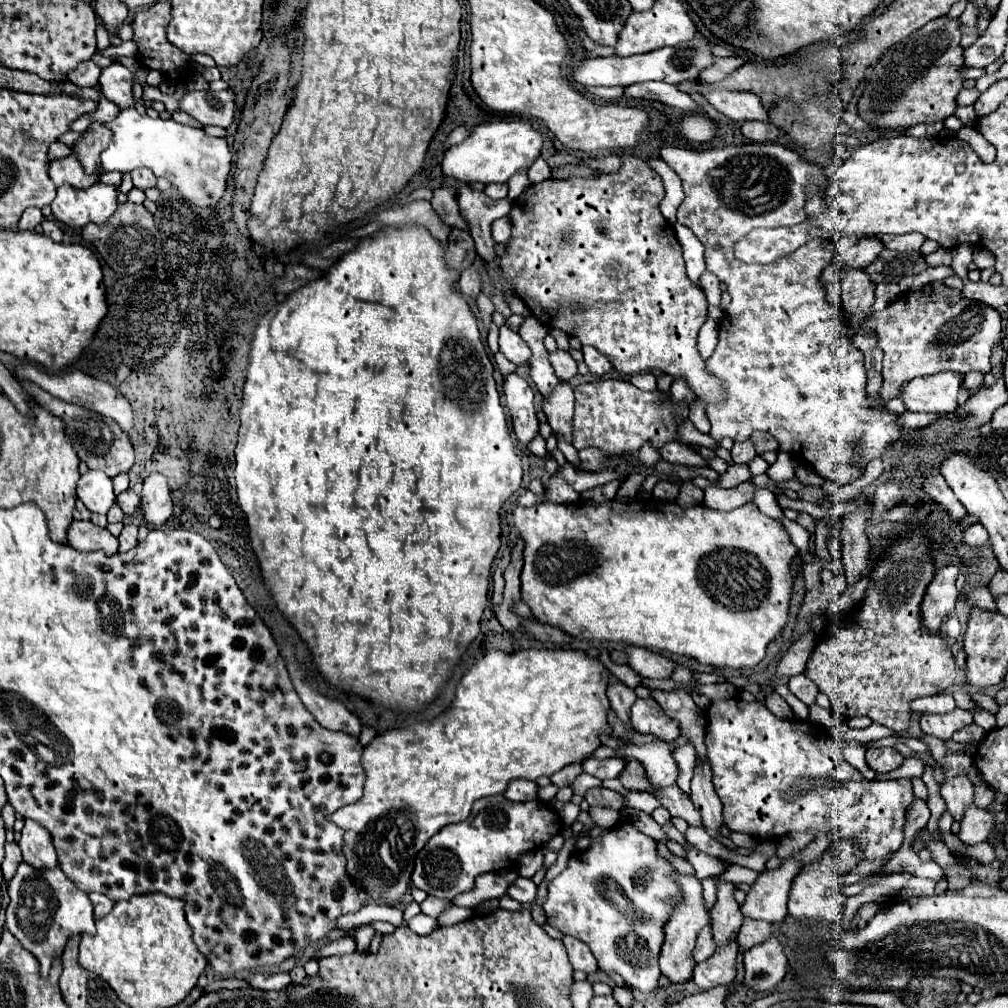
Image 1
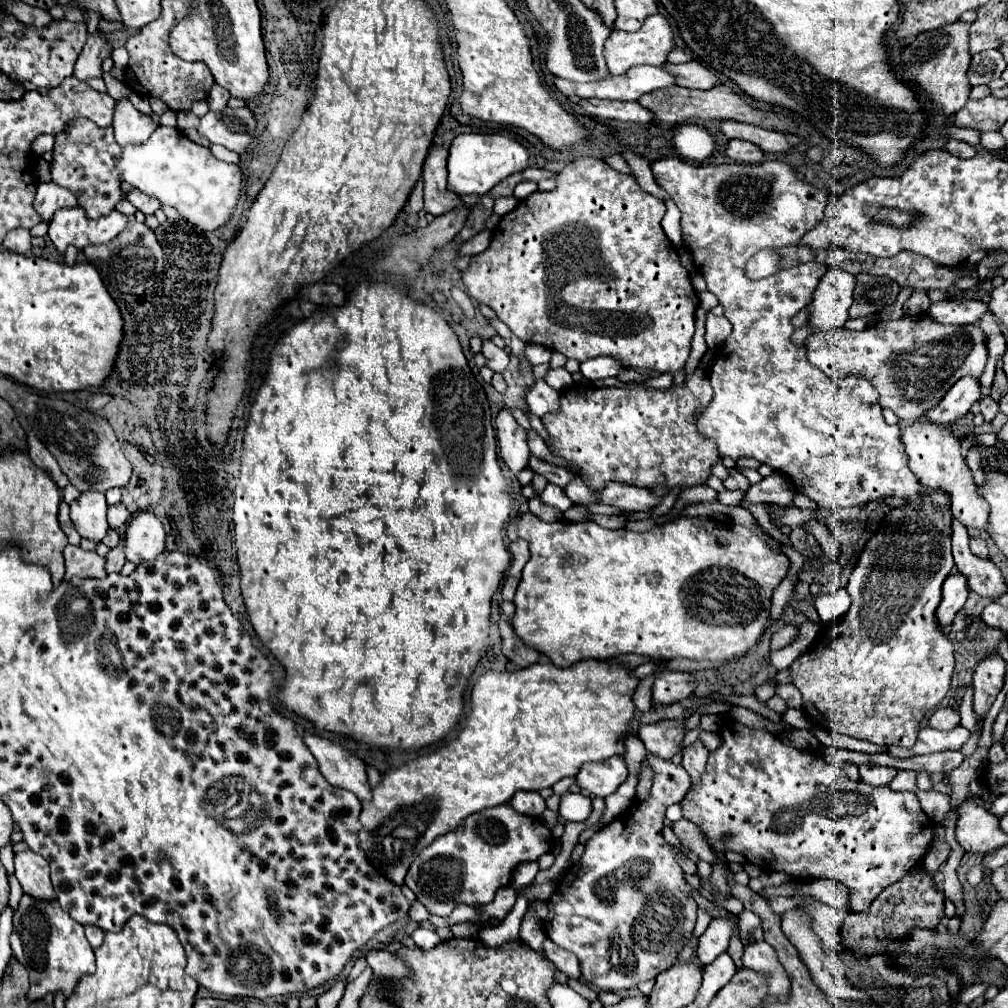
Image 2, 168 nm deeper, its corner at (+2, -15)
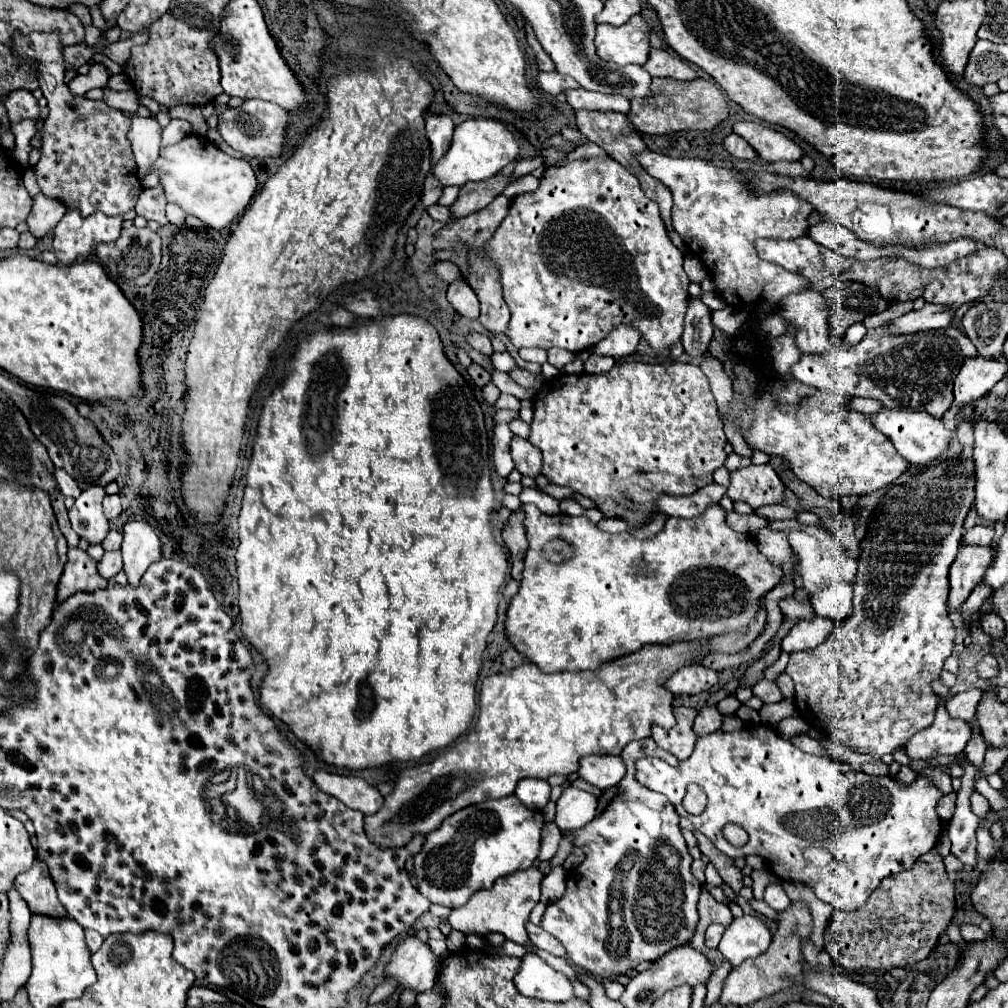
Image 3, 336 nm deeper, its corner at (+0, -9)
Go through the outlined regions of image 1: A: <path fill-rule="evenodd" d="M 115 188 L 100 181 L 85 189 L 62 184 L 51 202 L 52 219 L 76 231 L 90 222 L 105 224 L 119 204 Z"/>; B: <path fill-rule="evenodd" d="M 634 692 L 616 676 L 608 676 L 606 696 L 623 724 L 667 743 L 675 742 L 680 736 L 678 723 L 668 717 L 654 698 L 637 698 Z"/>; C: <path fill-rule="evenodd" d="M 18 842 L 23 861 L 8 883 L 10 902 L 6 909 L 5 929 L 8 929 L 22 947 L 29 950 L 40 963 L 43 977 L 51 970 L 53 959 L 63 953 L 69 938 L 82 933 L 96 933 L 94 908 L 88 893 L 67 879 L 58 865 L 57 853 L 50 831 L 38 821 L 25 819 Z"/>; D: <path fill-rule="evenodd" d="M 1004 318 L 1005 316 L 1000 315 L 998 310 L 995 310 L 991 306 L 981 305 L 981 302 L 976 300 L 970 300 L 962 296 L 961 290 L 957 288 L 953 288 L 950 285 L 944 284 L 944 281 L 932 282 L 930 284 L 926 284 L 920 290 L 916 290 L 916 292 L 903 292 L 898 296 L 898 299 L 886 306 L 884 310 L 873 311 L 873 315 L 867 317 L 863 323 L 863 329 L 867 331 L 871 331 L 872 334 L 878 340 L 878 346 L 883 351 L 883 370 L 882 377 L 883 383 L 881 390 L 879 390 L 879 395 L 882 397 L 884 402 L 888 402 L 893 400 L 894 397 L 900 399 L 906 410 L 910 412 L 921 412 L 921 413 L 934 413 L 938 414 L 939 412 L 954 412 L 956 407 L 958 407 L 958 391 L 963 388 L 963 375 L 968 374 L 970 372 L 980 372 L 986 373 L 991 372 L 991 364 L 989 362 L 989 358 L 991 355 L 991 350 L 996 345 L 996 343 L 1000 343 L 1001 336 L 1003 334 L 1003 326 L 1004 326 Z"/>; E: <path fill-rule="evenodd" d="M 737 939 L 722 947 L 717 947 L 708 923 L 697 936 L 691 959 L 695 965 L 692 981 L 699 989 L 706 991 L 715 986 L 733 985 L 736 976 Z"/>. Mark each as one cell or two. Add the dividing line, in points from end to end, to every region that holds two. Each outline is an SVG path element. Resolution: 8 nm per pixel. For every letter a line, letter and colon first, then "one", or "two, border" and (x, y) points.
A: one
B: two, border (637, 698), (629, 708), (628, 721), (631, 727)
C: two, border (22, 861), (34, 867), (53, 867), (57, 865)
D: two, border (962, 375), (944, 370), (916, 376), (898, 388), (897, 397)
E: two, border (717, 947), (711, 955), (695, 965)

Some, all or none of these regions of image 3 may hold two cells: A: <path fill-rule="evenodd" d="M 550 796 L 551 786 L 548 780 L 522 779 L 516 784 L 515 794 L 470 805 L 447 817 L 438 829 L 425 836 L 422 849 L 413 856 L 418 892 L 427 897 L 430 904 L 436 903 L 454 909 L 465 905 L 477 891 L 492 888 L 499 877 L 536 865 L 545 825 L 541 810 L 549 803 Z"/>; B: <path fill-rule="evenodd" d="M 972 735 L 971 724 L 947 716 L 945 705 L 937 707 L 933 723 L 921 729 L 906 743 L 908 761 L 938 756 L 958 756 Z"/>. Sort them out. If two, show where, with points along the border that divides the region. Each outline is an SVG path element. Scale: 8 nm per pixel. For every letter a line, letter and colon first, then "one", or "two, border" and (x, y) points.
A: two, border (515, 793), (515, 796), (527, 808), (540, 811)
B: one

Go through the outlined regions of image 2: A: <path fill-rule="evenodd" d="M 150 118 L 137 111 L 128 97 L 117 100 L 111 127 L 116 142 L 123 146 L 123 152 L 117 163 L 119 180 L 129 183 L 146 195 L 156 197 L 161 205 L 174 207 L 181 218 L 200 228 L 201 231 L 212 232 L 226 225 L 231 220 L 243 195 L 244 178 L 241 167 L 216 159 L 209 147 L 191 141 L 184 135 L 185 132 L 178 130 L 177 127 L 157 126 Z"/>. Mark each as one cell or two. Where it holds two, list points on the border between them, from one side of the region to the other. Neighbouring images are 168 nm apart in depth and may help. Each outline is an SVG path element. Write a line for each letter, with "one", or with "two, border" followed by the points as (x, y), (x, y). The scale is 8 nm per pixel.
A: two, border (157, 126), (144, 142), (128, 143), (123, 146)

